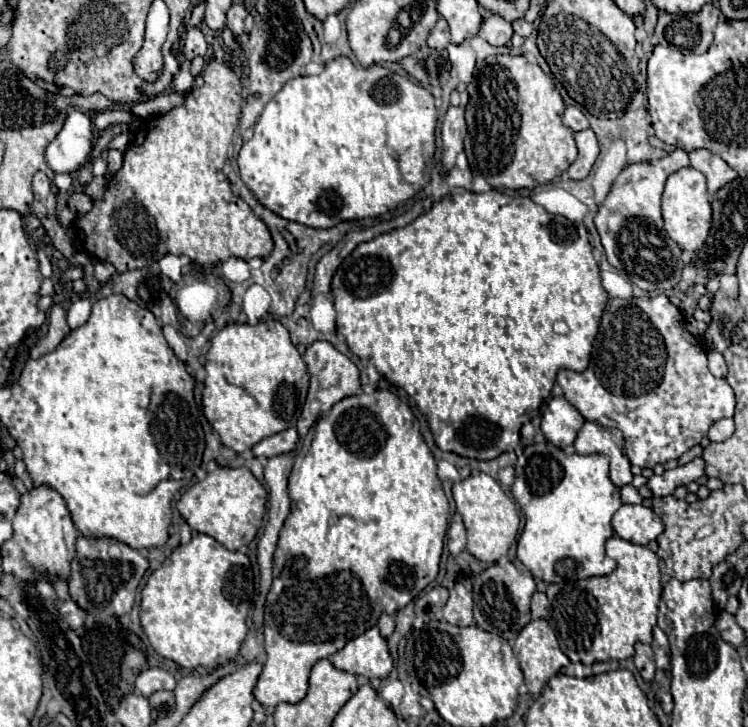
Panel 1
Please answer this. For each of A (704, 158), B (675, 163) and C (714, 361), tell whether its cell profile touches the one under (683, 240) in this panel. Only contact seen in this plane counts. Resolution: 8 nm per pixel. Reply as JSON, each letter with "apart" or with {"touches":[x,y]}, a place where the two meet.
{"A":{"touches":[705,178]},"B":{"touches":[661,209]},"C":"apart"}

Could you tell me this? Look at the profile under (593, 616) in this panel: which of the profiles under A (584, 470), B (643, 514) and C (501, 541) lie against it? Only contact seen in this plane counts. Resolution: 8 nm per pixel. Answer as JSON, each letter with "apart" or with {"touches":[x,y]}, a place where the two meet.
{"A":{"touches":[597,575]},"B":{"touches":[629,541]},"C":"apart"}

